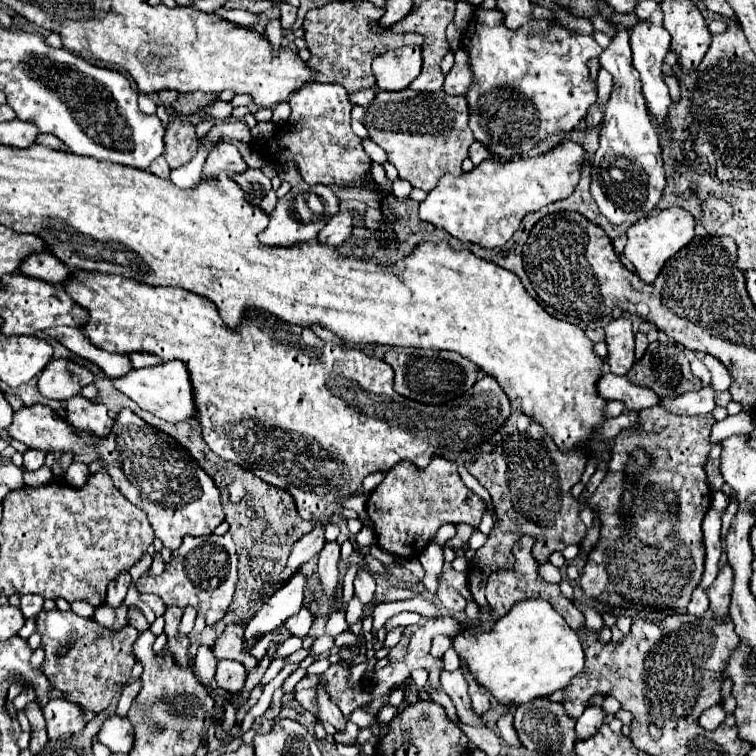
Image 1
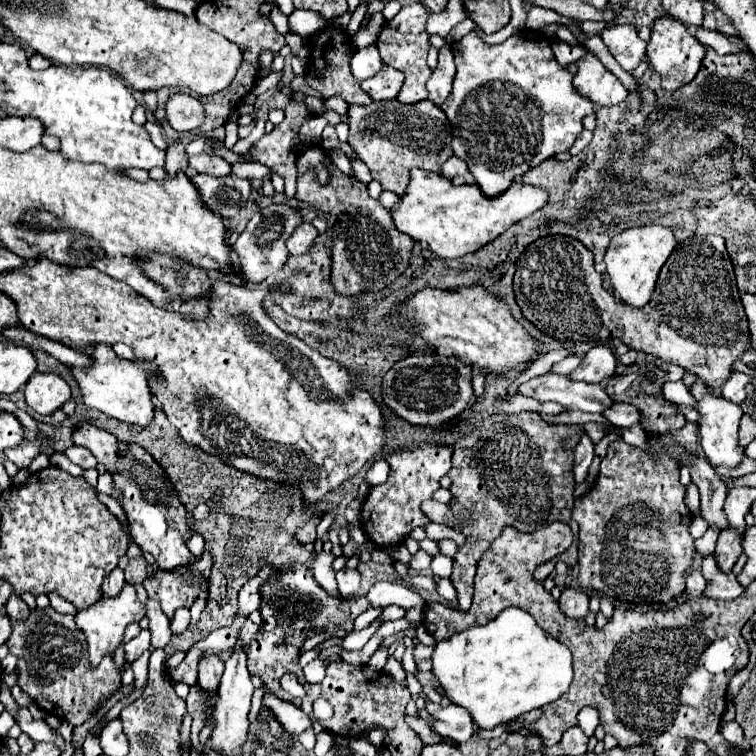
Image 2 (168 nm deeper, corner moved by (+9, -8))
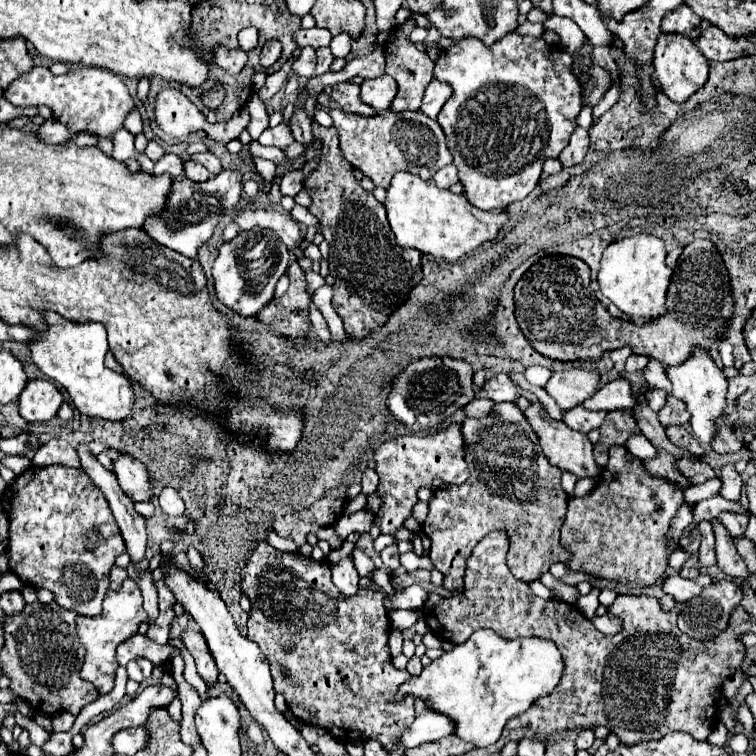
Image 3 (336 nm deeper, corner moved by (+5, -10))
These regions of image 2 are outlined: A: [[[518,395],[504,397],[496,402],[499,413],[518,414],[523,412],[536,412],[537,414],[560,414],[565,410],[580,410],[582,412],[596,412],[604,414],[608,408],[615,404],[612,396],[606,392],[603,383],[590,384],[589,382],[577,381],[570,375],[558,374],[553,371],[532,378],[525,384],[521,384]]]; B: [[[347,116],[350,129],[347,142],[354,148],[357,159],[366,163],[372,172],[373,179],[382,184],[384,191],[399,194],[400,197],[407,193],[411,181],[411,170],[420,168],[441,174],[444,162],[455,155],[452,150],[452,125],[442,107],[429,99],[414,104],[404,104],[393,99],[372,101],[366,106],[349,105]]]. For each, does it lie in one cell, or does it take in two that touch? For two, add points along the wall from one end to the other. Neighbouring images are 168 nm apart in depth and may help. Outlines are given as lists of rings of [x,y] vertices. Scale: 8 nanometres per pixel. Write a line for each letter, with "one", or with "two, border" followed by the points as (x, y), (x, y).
A: two, border (518, 393), (542, 401), (556, 401), (567, 409)
B: one

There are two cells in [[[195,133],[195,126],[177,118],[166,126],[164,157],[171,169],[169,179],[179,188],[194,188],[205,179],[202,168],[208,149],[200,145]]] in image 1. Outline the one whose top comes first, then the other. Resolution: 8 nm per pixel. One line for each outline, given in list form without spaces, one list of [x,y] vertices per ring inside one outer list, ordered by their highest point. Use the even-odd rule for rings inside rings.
[[[177,118],[170,119],[164,134],[166,144],[164,157],[169,169],[184,166],[197,155],[198,148],[201,145],[195,133],[195,126],[190,123]]]
[[[200,146],[197,151],[197,155],[193,159],[179,168],[171,169],[169,179],[175,184],[175,186],[183,189],[194,188],[205,177],[202,176],[202,168],[205,163],[205,159],[208,155],[208,149],[204,146]]]

